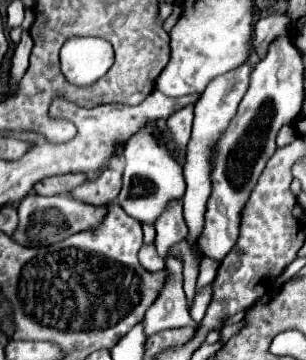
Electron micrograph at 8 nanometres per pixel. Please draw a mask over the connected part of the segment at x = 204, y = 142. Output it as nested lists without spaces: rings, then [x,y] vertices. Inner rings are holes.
[[[243,64],[243,66],[237,66],[235,70],[229,70],[227,74],[213,78],[195,104],[193,132],[191,132],[191,140],[189,140],[185,164],[183,164],[183,176],[187,182],[187,190],[183,196],[183,218],[185,218],[185,224],[189,228],[189,234],[185,240],[193,248],[197,262],[203,260],[203,254],[201,254],[201,248],[197,246],[197,240],[199,240],[203,224],[205,224],[205,206],[207,206],[207,200],[211,194],[211,172],[213,172],[215,148],[217,148],[219,138],[227,130],[229,122],[233,120],[233,114],[235,114],[241,98],[245,96],[247,88],[249,88],[249,74],[251,74],[251,66]]]

